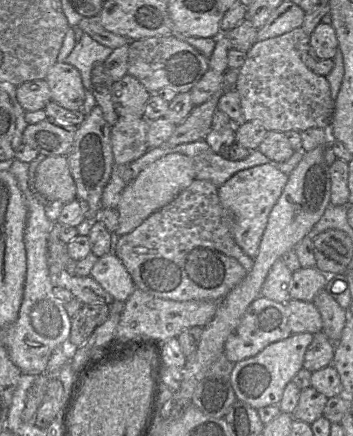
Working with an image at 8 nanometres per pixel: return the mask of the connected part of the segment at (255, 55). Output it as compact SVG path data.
M300 27L257 41L246 52L246 60L239 69L234 86L240 96L244 122L259 122L267 131L282 133L302 132L310 128L329 130L335 101L331 98L326 77L309 70L301 60L301 53L308 53L309 44L310 35Z

